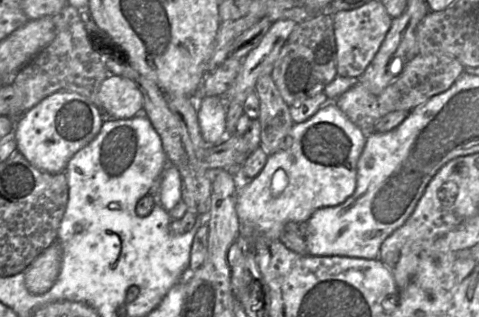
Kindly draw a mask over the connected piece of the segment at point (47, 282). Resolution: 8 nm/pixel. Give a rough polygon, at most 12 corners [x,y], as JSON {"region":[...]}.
{"region":[[56,241],[25,269],[34,295],[49,291],[59,275],[62,247]]}

